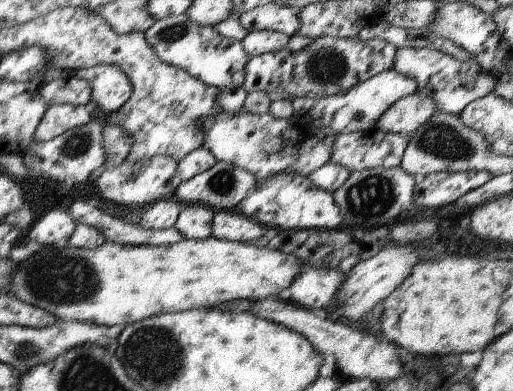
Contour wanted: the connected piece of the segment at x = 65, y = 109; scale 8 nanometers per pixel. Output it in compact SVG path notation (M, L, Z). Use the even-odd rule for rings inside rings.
M71 104L48 105L45 113L39 119L37 127L35 127L34 141L49 141L68 129L85 125L93 116L94 114L90 113L86 106Z

